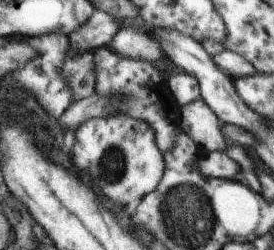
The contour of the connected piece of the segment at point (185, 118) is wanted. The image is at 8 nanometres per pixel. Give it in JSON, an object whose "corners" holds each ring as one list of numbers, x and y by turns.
{"corners":[[200,97,178,107,180,123,178,128,188,134,201,151,224,151,228,146,221,131,221,120]]}

